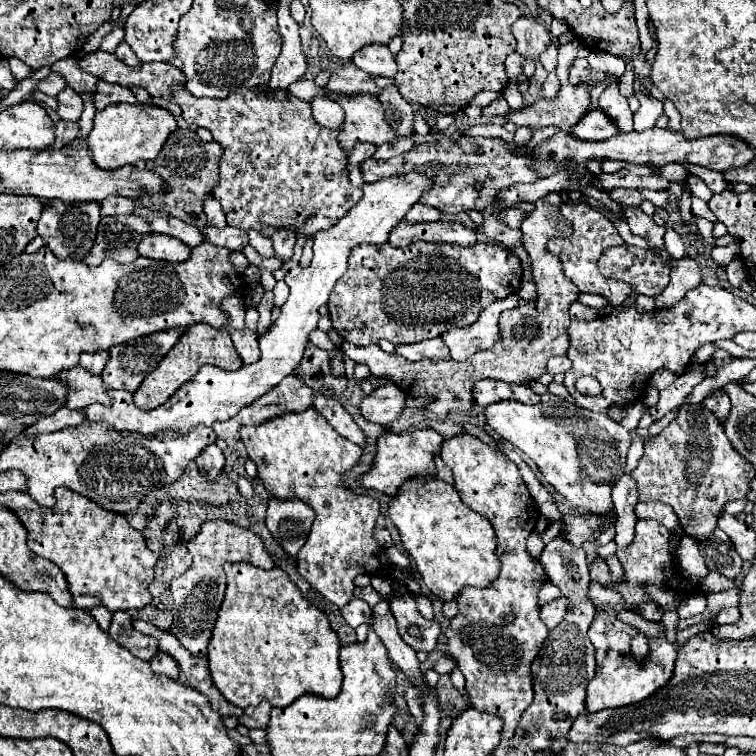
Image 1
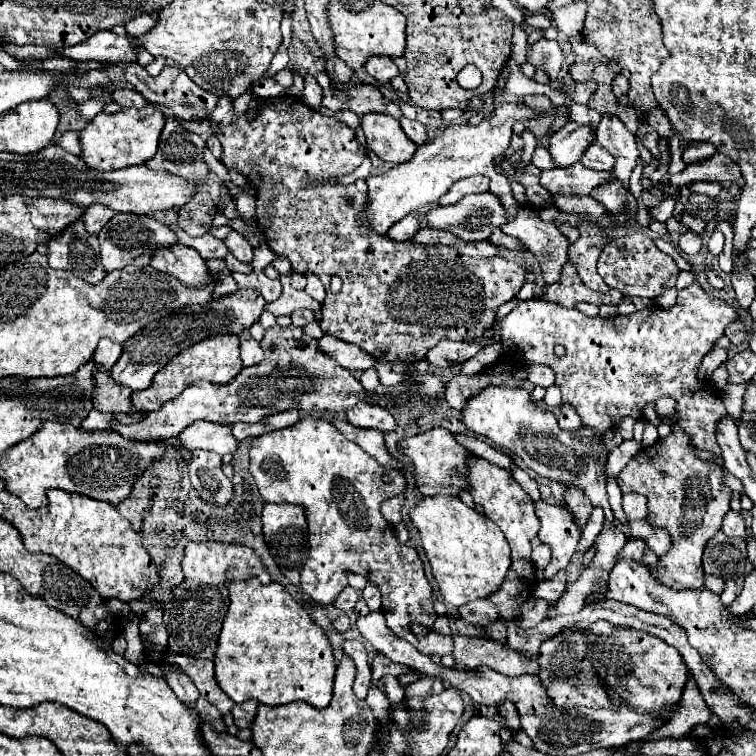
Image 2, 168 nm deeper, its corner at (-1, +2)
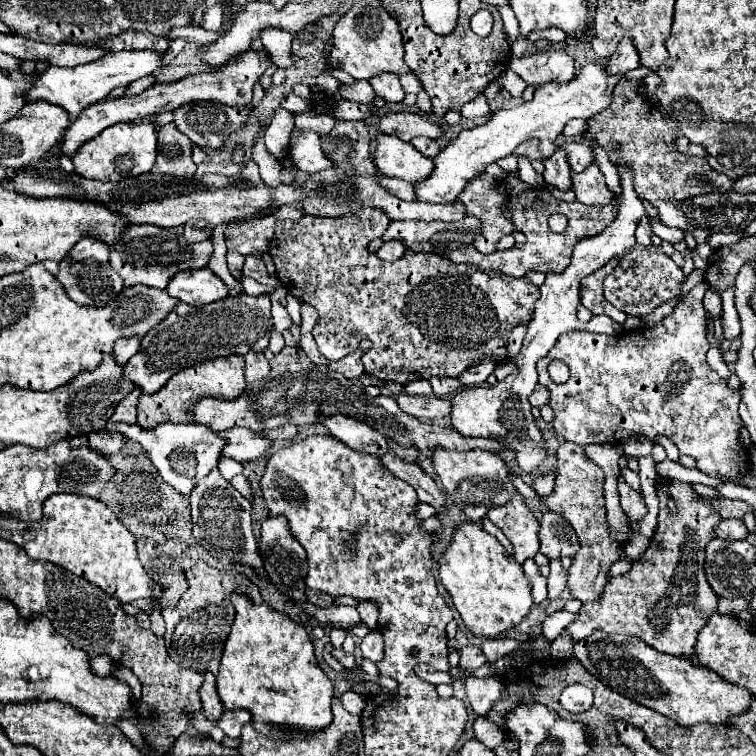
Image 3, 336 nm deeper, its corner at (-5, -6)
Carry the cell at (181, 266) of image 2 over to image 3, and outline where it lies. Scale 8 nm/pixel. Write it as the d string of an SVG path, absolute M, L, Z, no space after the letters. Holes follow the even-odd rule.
M197 269L197 271L177 273L169 281L167 293L187 305L199 307L199 305L225 299L229 289L211 269Z

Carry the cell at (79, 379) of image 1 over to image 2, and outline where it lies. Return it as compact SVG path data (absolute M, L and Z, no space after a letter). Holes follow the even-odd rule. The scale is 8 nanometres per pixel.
M97 371L97 395L93 397L93 407L103 413L127 413L133 409L131 405L131 389L113 383L113 379Z

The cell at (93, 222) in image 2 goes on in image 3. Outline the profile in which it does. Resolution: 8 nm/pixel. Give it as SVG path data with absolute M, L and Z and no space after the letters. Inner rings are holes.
M83 237L69 253L69 259L73 263L85 261L85 259L97 259L97 261L109 261L109 249L105 243L93 237Z

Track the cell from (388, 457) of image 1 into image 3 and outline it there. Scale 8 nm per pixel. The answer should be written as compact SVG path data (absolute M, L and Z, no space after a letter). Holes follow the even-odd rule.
M439 447L433 451L433 465L447 493L457 491L457 499L453 501L471 521L483 519L489 509L509 503L509 499L517 493L517 489L509 481L509 475L513 475L513 471L499 455L493 455L489 451L475 449L475 451L461 453L461 451L447 451L447 449L441 451Z

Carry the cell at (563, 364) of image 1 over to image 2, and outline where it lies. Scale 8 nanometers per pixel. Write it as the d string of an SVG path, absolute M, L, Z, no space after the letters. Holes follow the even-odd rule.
M533 365L529 367L529 375L527 379L533 383L533 385L541 385L541 387L549 387L555 383L555 375L553 375L553 369L551 367L545 367L545 365Z

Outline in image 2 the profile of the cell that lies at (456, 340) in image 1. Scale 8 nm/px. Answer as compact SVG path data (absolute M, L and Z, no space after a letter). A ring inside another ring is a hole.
M693 283L679 291L677 303L671 309L647 307L645 311L635 311L631 317L587 317L575 307L567 309L541 299L519 301L519 305L509 315L497 319L483 337L463 341L481 345L495 335L501 335L499 343L507 339L517 341L525 363L545 363L555 369L555 383L561 387L563 401L575 405L583 425L599 433L613 429L621 417L641 417L649 401L671 395L677 399L677 425L691 435L697 447L719 455L715 425L727 411L715 387L711 383L699 383L697 367L703 355L709 353L723 335L725 327L737 319L741 319L737 307L715 299L699 283ZM557 343L567 349L565 357L555 355L553 347Z

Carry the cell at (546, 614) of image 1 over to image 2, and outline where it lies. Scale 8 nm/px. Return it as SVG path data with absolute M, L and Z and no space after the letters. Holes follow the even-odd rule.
M559 571L551 581L541 581L535 589L533 589L533 595L535 597L541 597L541 599L547 599L551 605L553 603L559 603L559 599L563 597L567 589L567 579L565 579L565 571Z

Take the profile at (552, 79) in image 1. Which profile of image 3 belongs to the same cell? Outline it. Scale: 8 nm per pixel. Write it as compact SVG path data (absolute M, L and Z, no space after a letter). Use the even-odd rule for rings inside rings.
M547 49L523 59L511 59L509 65L527 85L543 85L547 81L567 83L575 77L575 59L563 49Z

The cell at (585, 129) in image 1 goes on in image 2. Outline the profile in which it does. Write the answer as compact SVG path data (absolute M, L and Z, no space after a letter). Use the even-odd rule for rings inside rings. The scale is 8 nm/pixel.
M569 121L565 127L555 131L551 135L551 157L555 165L569 167L581 161L581 155L585 155L585 147L595 141L595 131L595 127L579 125L575 121Z

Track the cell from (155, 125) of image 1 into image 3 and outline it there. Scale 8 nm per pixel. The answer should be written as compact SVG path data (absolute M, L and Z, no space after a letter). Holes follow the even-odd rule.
M119 123L101 131L95 139L87 141L71 157L75 173L85 179L99 181L121 181L151 171L157 157L157 135L151 123Z

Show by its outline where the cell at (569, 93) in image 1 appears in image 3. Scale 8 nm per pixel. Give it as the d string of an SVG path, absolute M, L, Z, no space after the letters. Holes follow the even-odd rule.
M623 39L607 63L607 73L625 73L637 67L641 67L641 59L637 51L633 43L629 43L629 39Z

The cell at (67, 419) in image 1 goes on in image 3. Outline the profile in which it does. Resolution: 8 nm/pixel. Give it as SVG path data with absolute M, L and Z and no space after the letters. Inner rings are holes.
M111 421L111 423L107 423L105 429L107 431L119 431L127 439L137 441L153 459L153 465L157 467L159 475L171 487L175 487L181 495L189 495L193 485L197 485L197 481L201 477L209 475L209 471L213 471L219 465L219 457L221 457L221 451L225 447L225 439L221 439L221 435L217 431L213 431L211 427L205 427L205 425L163 423L163 425L157 425L155 429L147 431L147 429L141 429L139 425L127 425L127 423L113 423Z

